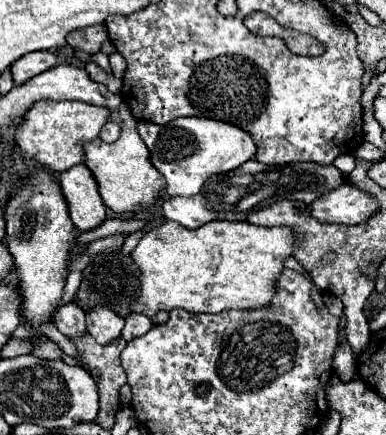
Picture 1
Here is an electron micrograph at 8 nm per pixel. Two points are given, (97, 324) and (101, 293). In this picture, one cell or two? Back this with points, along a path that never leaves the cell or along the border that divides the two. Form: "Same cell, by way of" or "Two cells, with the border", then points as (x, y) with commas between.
Two cells, with the border (85, 313), (97, 307), (104, 307), (110, 308), (118, 316), (125, 319)

